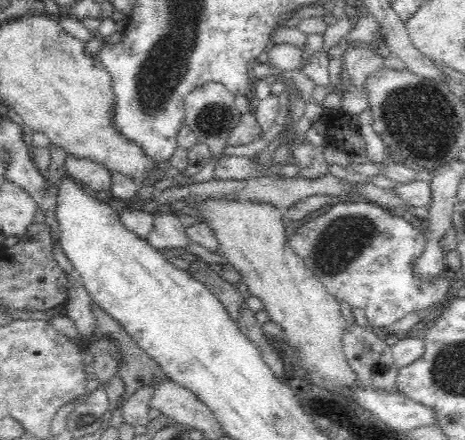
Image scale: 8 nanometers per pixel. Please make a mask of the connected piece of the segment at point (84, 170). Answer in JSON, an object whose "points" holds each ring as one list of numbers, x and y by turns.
{"points":[[66,152,64,166,66,166,66,176,80,182,82,186,88,186,88,188,92,188,96,192,112,188,110,170,104,168,102,164,98,164,96,160,82,158,82,156]]}

